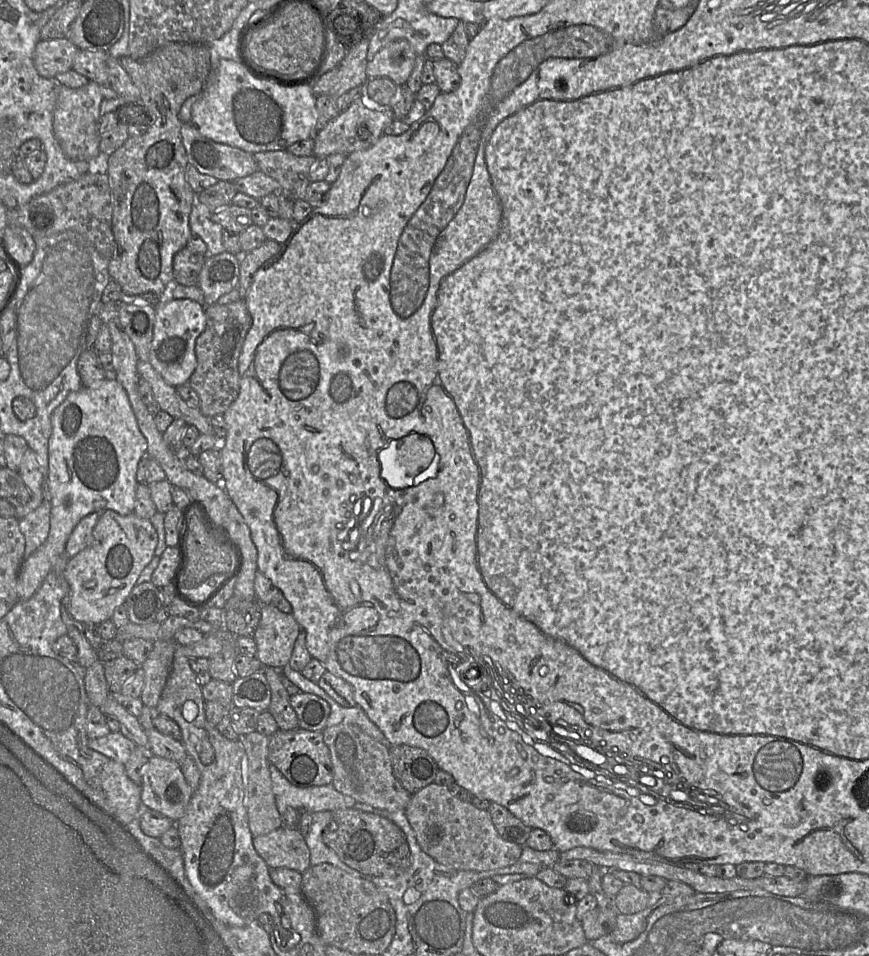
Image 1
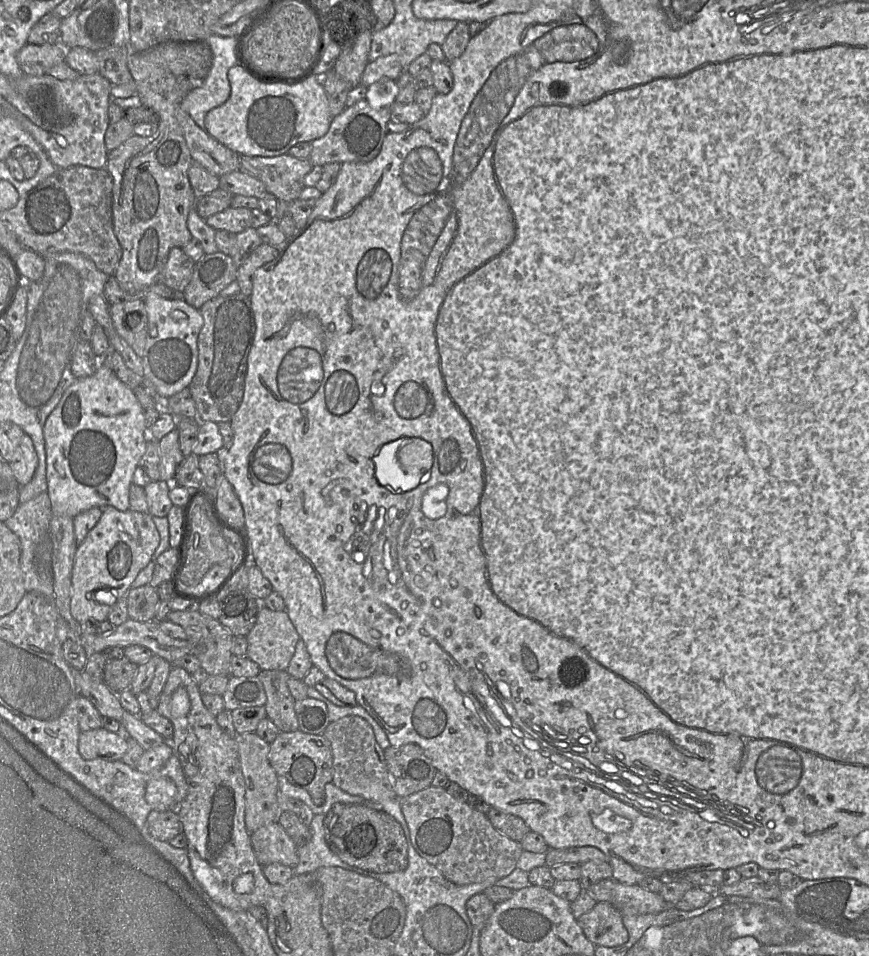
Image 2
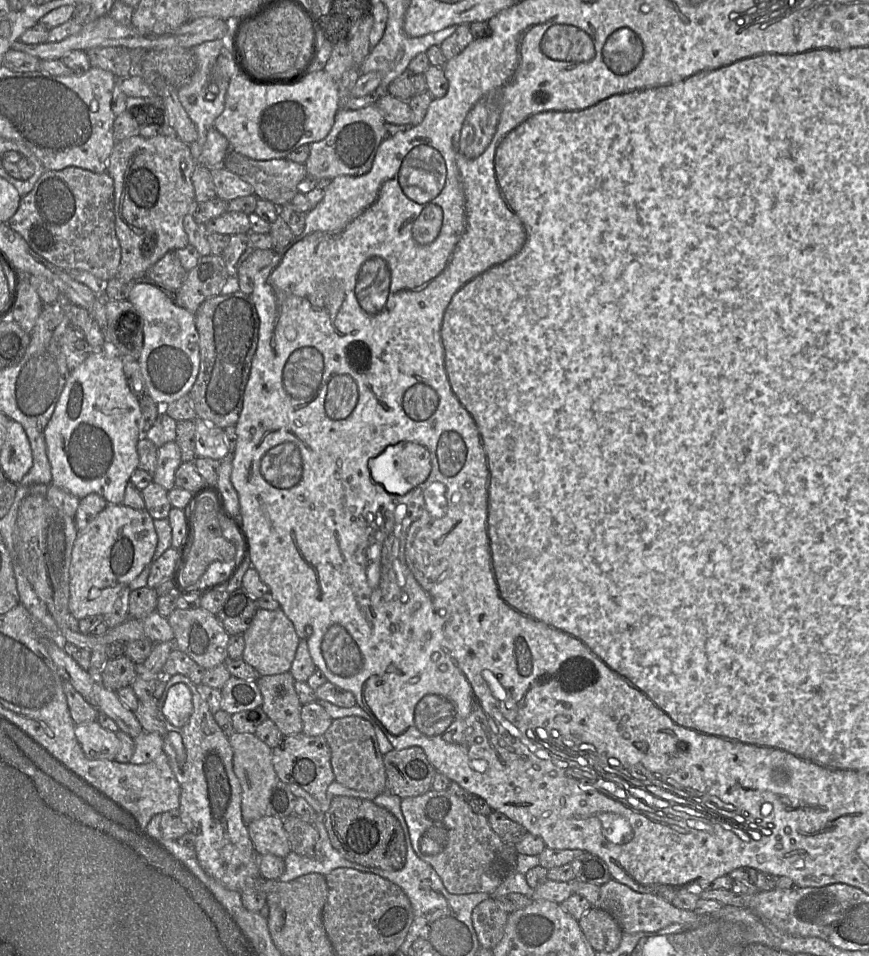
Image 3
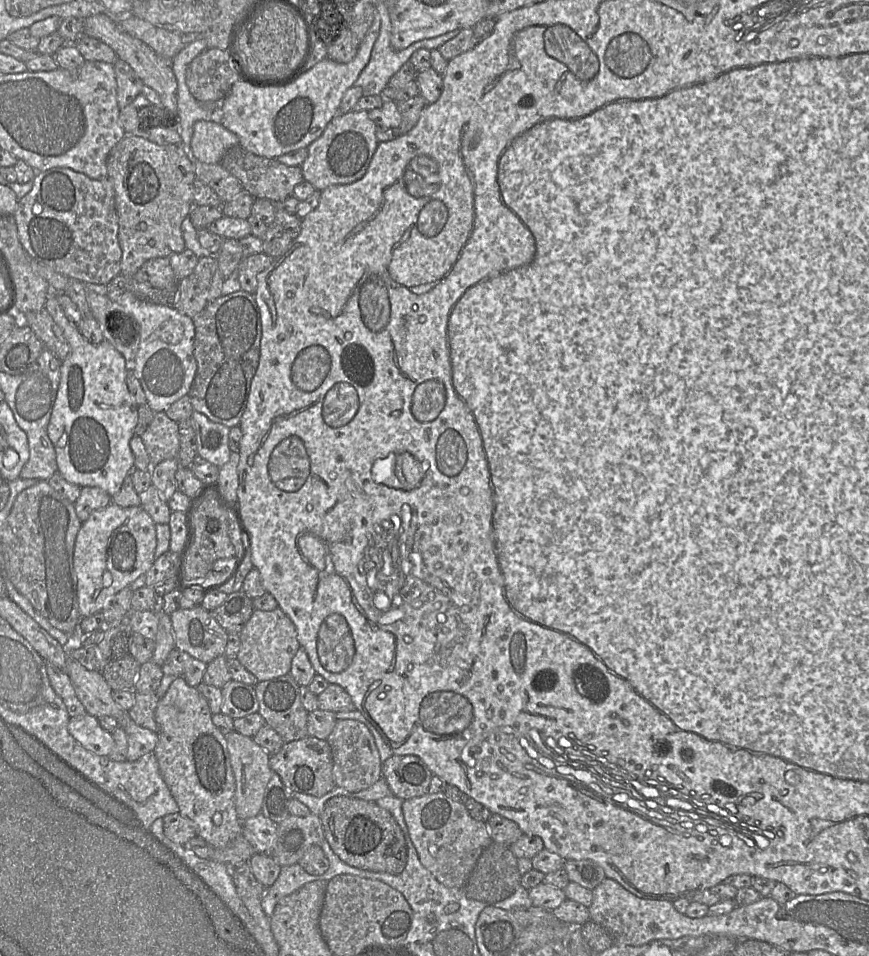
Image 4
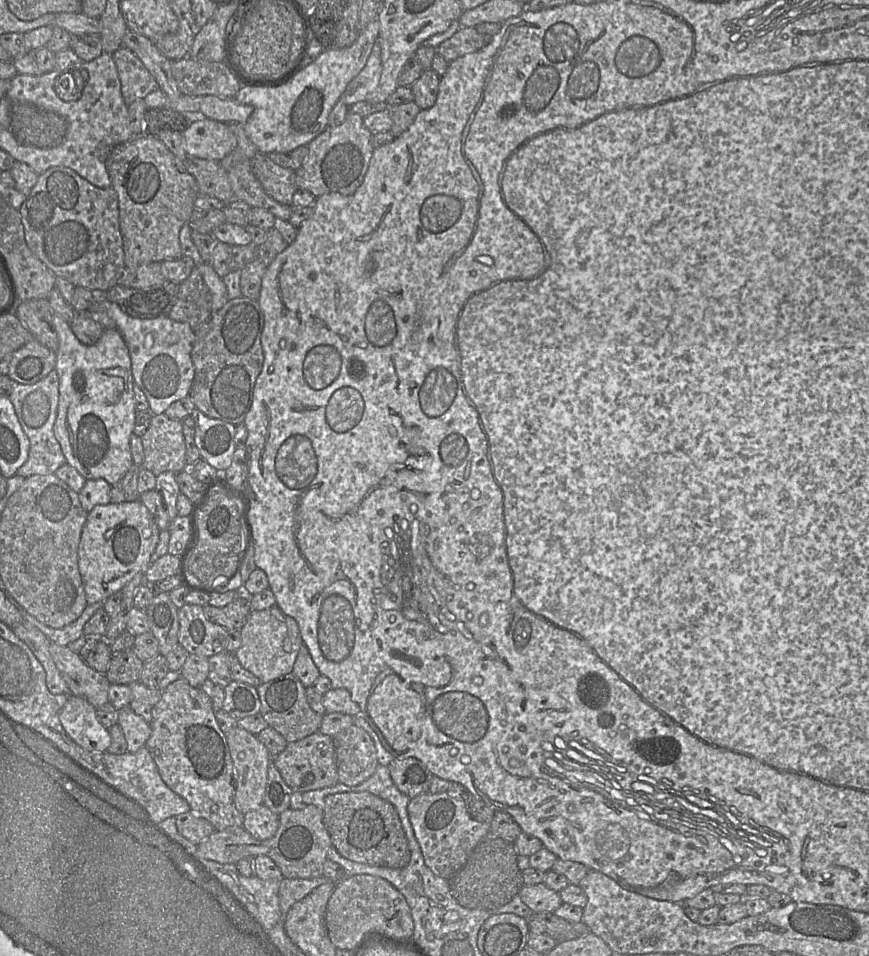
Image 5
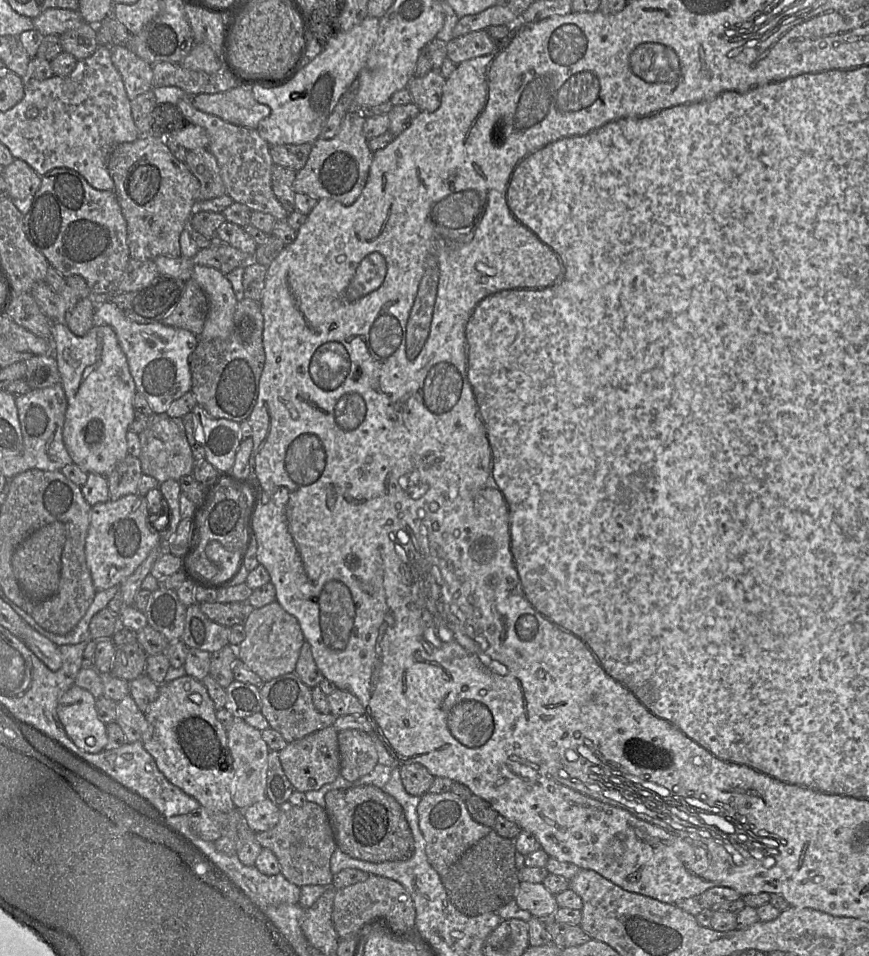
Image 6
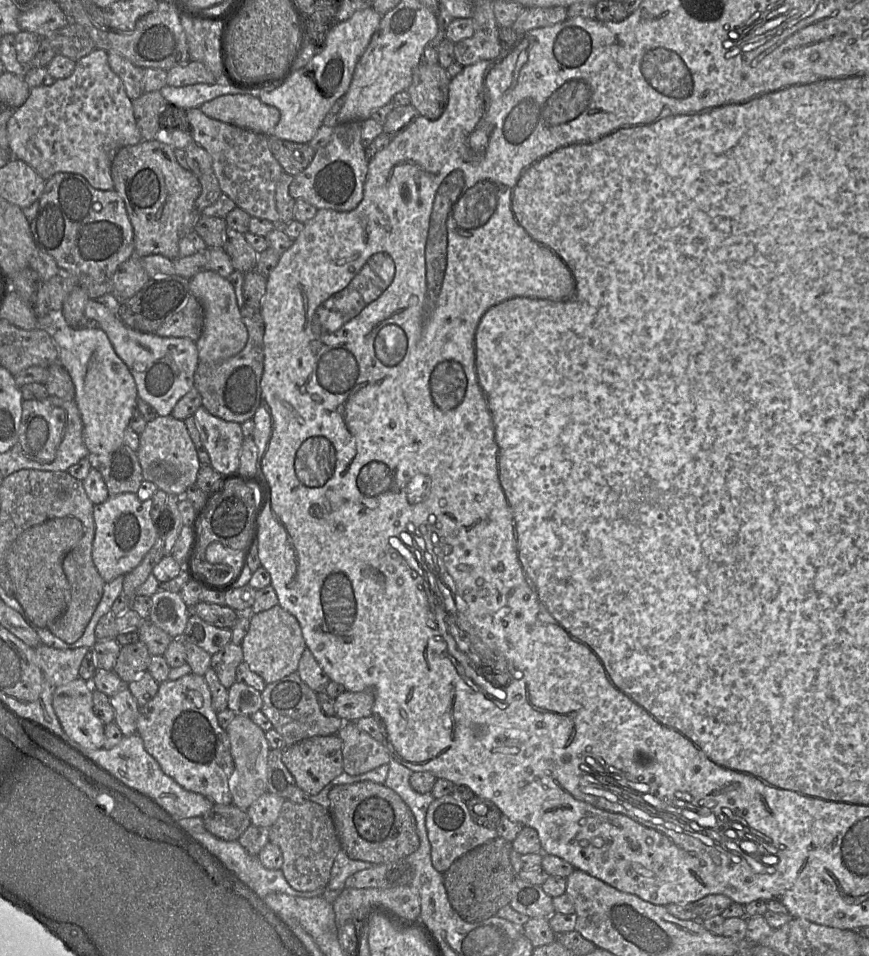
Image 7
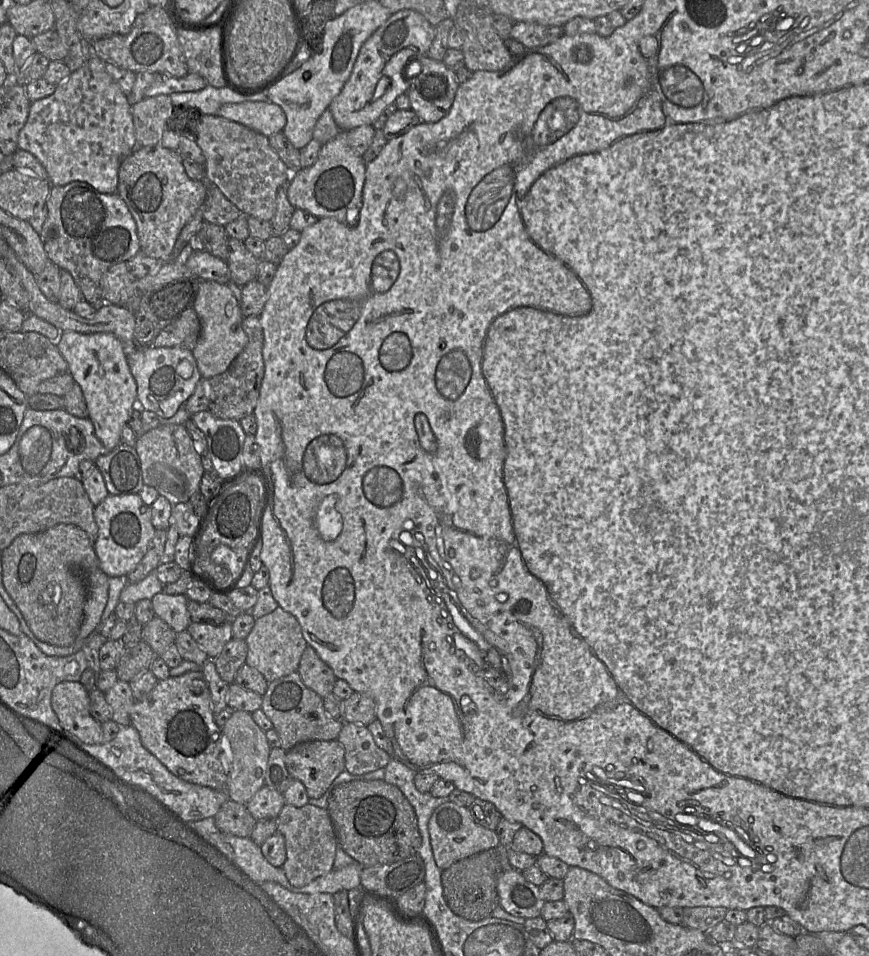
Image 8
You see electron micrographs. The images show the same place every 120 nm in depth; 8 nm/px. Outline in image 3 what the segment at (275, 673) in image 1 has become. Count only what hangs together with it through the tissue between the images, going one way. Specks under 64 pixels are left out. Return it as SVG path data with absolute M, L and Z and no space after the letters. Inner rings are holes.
M290 672L260 676L256 683L262 695L261 707L281 734L285 737L302 733L302 704Z

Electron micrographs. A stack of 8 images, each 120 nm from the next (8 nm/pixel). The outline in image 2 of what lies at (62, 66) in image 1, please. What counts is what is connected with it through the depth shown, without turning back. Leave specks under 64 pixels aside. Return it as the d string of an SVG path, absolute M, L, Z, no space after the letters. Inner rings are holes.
M59 41L53 44L25 44L16 59L24 74L41 76L55 65L64 62L67 49Z

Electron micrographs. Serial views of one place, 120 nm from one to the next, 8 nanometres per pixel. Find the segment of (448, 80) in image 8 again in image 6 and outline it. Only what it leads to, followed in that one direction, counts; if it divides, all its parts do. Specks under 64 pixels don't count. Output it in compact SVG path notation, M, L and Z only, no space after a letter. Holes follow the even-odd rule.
M432 69L423 77L413 77L407 85L412 103L420 111L434 112L441 104L442 91L446 79L439 70Z

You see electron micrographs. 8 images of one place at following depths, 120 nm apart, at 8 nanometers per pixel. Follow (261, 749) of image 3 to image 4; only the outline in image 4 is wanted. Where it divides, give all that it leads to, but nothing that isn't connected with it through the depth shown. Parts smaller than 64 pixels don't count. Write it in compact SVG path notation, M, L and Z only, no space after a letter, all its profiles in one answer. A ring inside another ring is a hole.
M234 730L225 735L225 739L235 778L235 810L239 820L243 822L261 814L265 790L271 778L270 754L256 744L251 737L246 737Z

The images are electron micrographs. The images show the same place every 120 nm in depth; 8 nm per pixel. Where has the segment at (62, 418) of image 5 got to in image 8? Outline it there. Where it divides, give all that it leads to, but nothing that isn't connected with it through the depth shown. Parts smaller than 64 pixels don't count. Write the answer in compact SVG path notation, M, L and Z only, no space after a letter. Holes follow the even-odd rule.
M61 331L57 339L57 347L68 364L68 372L81 387L89 419L94 425L97 438L108 450L113 450L121 443L122 428L128 424L128 419L133 411L133 403L137 399L137 384L128 364L125 344L112 333L85 334L75 331Z

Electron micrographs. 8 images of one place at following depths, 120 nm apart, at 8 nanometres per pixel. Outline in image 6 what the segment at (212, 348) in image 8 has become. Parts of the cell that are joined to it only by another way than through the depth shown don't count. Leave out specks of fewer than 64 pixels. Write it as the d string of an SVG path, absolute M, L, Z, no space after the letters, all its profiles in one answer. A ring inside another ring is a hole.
M194 265L192 279L209 299L209 313L199 340L227 338L233 328L233 318L238 300L231 283L219 270Z

